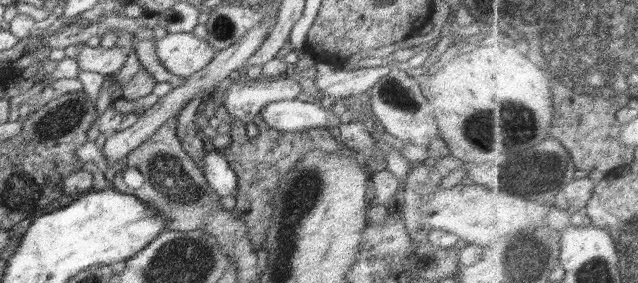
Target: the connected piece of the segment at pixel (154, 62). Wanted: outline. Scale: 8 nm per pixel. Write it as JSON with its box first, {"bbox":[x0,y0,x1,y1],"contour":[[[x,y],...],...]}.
{"bbox":[132,38,187,89],"contour":[[[134,38],[132,44],[142,68],[147,70],[147,73],[149,73],[155,81],[171,84],[173,89],[176,89],[187,80],[185,77],[178,77],[171,74],[168,68],[165,68],[165,65],[161,64],[156,53],[155,41],[140,41]]]}

